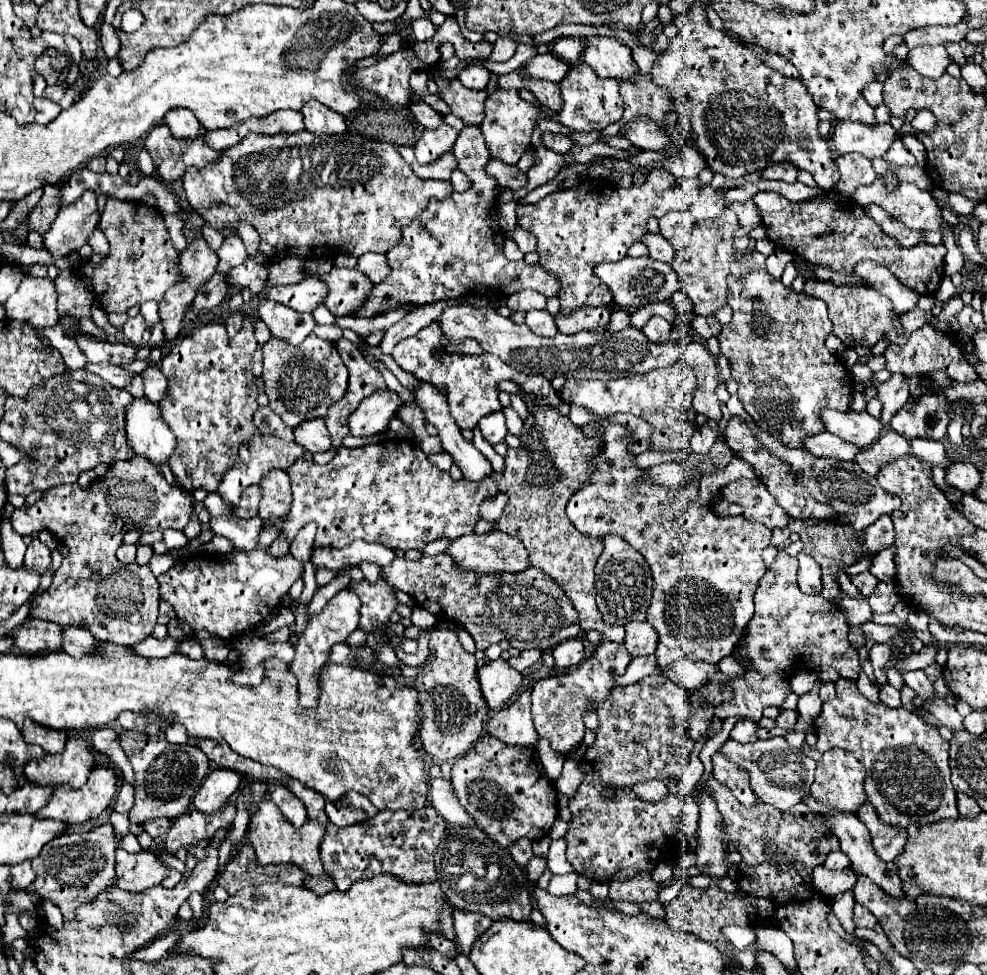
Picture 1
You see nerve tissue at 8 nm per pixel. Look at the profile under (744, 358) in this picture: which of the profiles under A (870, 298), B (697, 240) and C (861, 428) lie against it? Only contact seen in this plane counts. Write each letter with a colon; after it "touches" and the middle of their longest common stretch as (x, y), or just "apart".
A: touches (826, 307)
B: touches (727, 288)
C: touches (832, 409)

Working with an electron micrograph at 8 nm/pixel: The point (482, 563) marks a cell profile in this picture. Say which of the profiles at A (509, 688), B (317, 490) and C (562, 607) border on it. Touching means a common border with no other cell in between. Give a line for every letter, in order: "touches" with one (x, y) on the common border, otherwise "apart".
A: apart
B: touches (463, 534)
C: touches (480, 572)

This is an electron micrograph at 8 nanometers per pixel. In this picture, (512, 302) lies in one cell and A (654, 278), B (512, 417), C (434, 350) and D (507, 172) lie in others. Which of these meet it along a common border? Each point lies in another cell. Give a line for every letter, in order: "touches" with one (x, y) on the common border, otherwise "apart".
A: apart
B: apart
C: apart
D: apart

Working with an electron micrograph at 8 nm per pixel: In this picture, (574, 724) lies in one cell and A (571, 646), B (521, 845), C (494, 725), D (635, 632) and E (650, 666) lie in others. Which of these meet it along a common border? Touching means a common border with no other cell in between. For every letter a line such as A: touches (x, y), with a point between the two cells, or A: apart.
A: touches (572, 667)
B: apart
C: touches (532, 713)
D: touches (627, 651)
E: touches (622, 673)

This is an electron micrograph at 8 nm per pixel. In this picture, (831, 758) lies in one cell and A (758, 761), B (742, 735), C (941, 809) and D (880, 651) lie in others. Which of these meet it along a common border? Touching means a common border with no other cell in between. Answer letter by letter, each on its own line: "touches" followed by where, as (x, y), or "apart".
A: touches (813, 779)
B: apart
C: touches (858, 761)
D: apart

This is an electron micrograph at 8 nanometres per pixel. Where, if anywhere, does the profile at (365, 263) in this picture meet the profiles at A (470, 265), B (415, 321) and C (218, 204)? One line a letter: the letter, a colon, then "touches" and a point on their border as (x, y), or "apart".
A: touches (389, 271)
B: apart
C: touches (373, 252)

